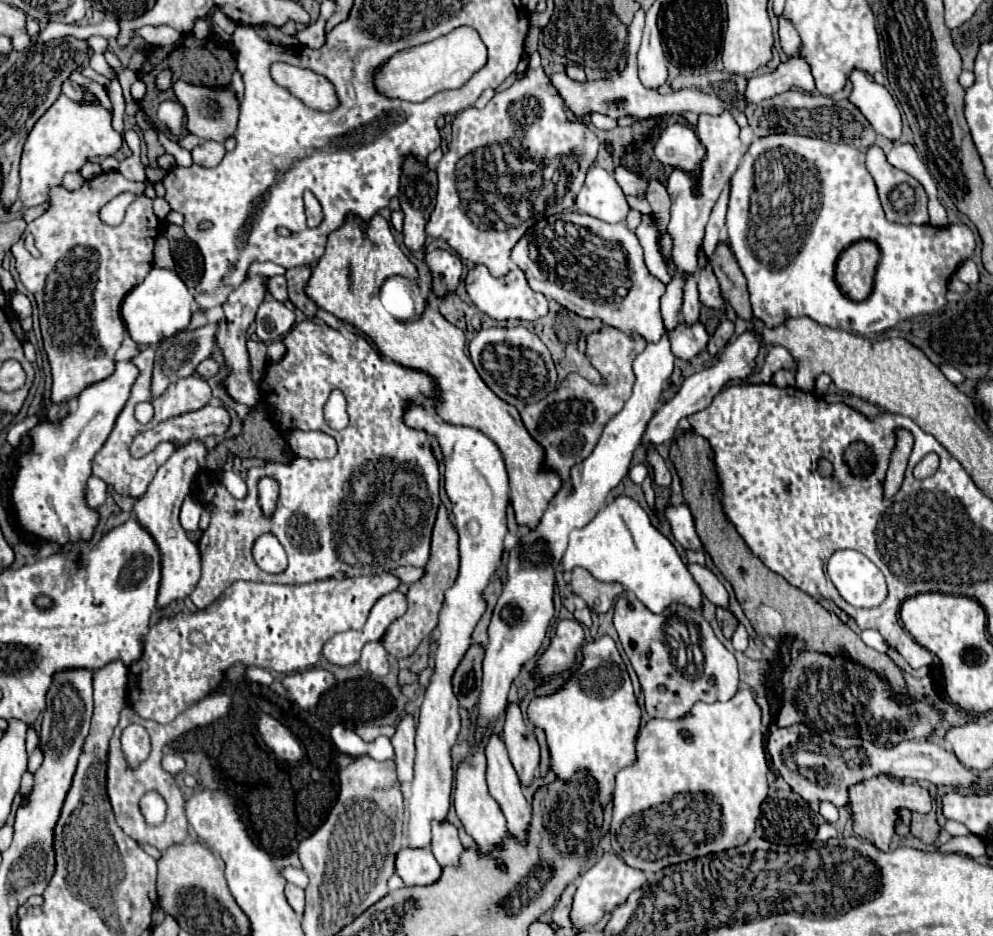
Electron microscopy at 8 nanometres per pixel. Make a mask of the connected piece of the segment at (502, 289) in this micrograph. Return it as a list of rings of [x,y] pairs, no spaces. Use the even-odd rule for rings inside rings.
[[[475,265],[473,269],[469,269],[463,283],[465,283],[467,295],[475,303],[475,307],[495,321],[507,321],[507,319],[535,321],[535,319],[547,315],[547,297],[541,293],[533,293],[533,289],[525,281],[525,275],[521,273],[521,269],[511,269],[505,277],[493,277],[485,265]]]

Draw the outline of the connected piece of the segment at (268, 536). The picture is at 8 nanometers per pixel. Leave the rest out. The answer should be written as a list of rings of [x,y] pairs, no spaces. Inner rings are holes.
[[[263,533],[253,545],[253,559],[265,573],[281,573],[287,569],[287,555],[273,533]]]

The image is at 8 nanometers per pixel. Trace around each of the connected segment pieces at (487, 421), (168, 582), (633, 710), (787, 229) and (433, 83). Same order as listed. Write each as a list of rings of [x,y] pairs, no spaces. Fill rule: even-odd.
[[[375,215],[371,223],[359,219],[347,221],[345,227],[333,231],[327,239],[327,249],[321,261],[313,267],[313,275],[307,283],[307,295],[327,313],[343,319],[345,323],[359,329],[367,335],[379,349],[379,353],[401,367],[417,369],[429,373],[439,391],[439,403],[435,413],[451,423],[475,427],[485,433],[501,449],[511,483],[511,503],[517,515],[517,523],[527,529],[535,529],[545,505],[561,489],[561,477],[553,469],[545,469],[545,449],[525,429],[519,411],[501,401],[473,369],[473,363],[465,355],[465,335],[459,327],[449,323],[437,309],[431,305],[425,307],[425,313],[413,321],[397,321],[389,315],[379,301],[379,287],[389,277],[401,275],[417,279],[417,267],[403,255],[395,243],[387,221],[381,215]]]
[[[191,441],[179,447],[169,461],[159,467],[155,479],[151,481],[147,493],[135,501],[133,515],[139,521],[139,525],[157,541],[157,549],[161,553],[161,583],[159,583],[159,595],[157,595],[157,607],[163,609],[169,603],[177,599],[185,599],[197,585],[201,575],[201,557],[199,549],[193,541],[187,539],[187,533],[183,531],[179,523],[179,509],[187,493],[191,493],[195,475],[205,469],[205,443],[203,441]]]
[[[603,635],[587,643],[579,669],[555,693],[533,697],[527,707],[527,717],[533,727],[541,727],[547,735],[555,777],[567,781],[577,771],[587,771],[597,781],[605,809],[611,803],[617,771],[633,765],[637,759],[635,743],[641,725],[641,709],[615,641]]]
[[[771,135],[771,137],[763,137],[763,139],[757,139],[751,143],[749,151],[741,159],[741,167],[737,167],[737,171],[731,179],[731,199],[729,199],[729,211],[726,213],[726,227],[729,231],[729,241],[733,245],[733,253],[737,257],[737,263],[739,263],[739,267],[747,279],[747,291],[749,291],[749,299],[751,299],[753,317],[759,319],[765,327],[779,327],[791,317],[811,317],[819,325],[843,329],[843,331],[857,333],[857,335],[871,335],[877,331],[885,331],[899,321],[913,319],[917,315],[931,315],[947,303],[947,299],[945,299],[947,283],[949,283],[951,275],[955,273],[955,269],[963,261],[973,259],[973,253],[975,253],[973,231],[963,223],[951,223],[947,227],[933,227],[933,225],[901,225],[901,223],[887,221],[883,207],[879,203],[875,181],[869,175],[869,171],[865,169],[865,153],[863,151],[859,151],[857,147],[851,147],[851,145],[829,143],[829,141],[821,141],[821,139],[813,139],[813,137],[799,137],[799,135]],[[853,237],[869,237],[881,249],[881,259],[879,259],[877,275],[875,275],[875,287],[873,287],[873,293],[863,303],[853,303],[835,283],[837,257],[841,255],[843,249],[847,249],[853,243]]]
[[[461,25],[439,39],[391,55],[383,65],[375,69],[375,89],[389,99],[421,103],[439,91],[459,89],[473,77],[473,73],[485,67],[485,61],[487,47],[483,45],[479,33],[473,27]]]

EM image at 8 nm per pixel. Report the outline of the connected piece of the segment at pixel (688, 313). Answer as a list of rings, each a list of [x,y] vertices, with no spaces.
[[[691,275],[685,279],[687,283],[685,283],[685,301],[683,301],[683,321],[687,325],[693,325],[699,321],[699,309],[701,309],[699,293],[697,293],[697,279]]]

